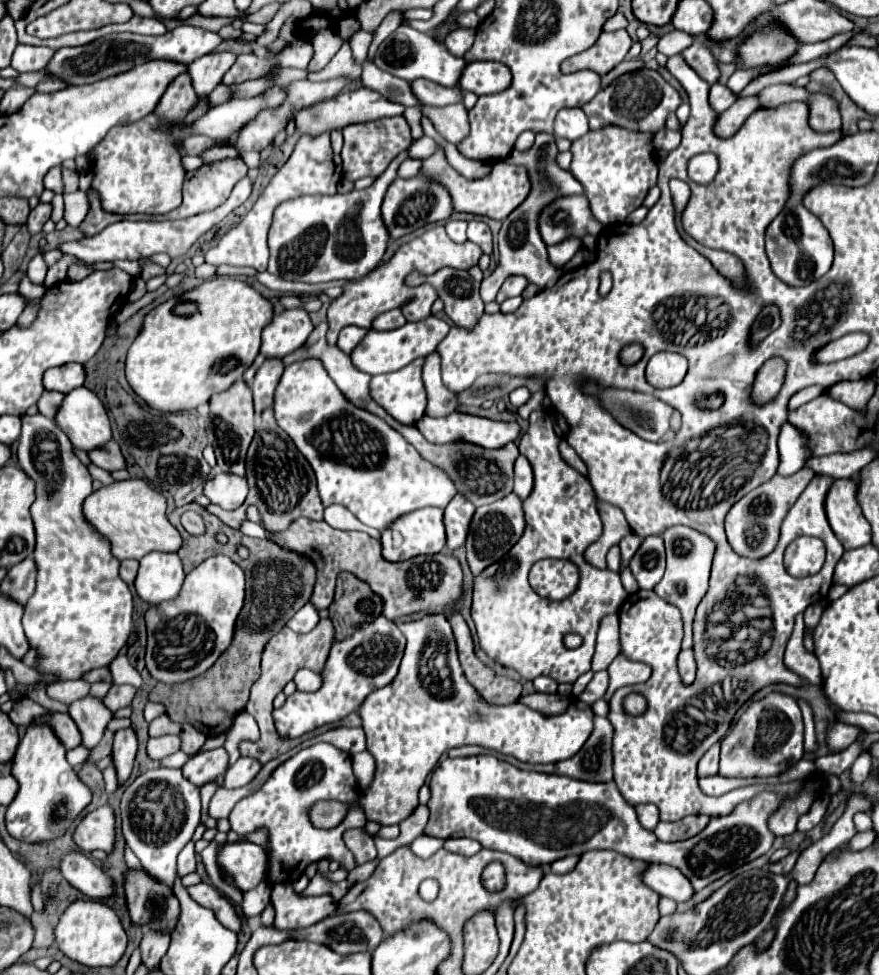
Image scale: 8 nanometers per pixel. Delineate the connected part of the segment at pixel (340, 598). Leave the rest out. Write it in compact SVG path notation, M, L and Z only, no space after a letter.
M340 573L336 581L336 597L328 609L336 629L336 639L346 639L360 625L370 623L366 619L378 617L382 613L382 605L382 597L376 597L366 581L350 573Z

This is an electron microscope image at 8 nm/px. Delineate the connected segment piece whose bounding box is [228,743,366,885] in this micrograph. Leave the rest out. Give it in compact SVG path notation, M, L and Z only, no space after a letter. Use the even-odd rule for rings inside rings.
M316 743L290 757L286 763L282 763L266 781L266 785L262 785L262 789L238 801L228 821L230 827L240 835L240 841L248 833L266 829L268 831L268 843L266 843L268 881L270 885L280 885L280 883L292 885L292 881L296 881L308 865L318 863L322 859L338 861L346 871L352 871L356 867L356 861L350 849L346 849L342 835L346 829L366 825L366 815L364 809L358 805L358 797L360 791L356 785L356 777L352 773L352 757L330 743ZM326 797L348 805L346 817L332 829L314 827L308 815L310 807L316 801Z

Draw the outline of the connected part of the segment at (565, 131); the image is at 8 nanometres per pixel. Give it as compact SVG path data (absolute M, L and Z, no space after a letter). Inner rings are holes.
M562 109L554 121L554 135L570 141L580 139L588 133L588 119L582 109Z

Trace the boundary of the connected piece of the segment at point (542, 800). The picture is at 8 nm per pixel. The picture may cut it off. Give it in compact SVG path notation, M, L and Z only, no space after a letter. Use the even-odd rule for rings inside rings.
M474 755L474 757L460 757L450 759L446 757L430 779L432 797L428 801L430 807L430 821L424 833L452 839L452 837L470 837L482 843L486 849L506 851L510 855L520 857L530 865L550 865L556 859L568 855L582 855L592 849L612 849L632 859L644 859L650 863L668 863L678 867L694 885L696 891L704 889L706 885L714 883L716 879L724 877L726 873L734 871L736 867L758 859L760 855L768 853L772 847L774 835L768 831L766 819L778 807L778 797L774 793L762 793L748 803L740 803L730 815L710 819L708 827L692 839L676 841L676 843L662 843L654 837L652 831L644 829L636 817L632 805L628 805L616 783L586 783L562 775L546 775L536 771L522 771L514 765L496 759L494 755Z

